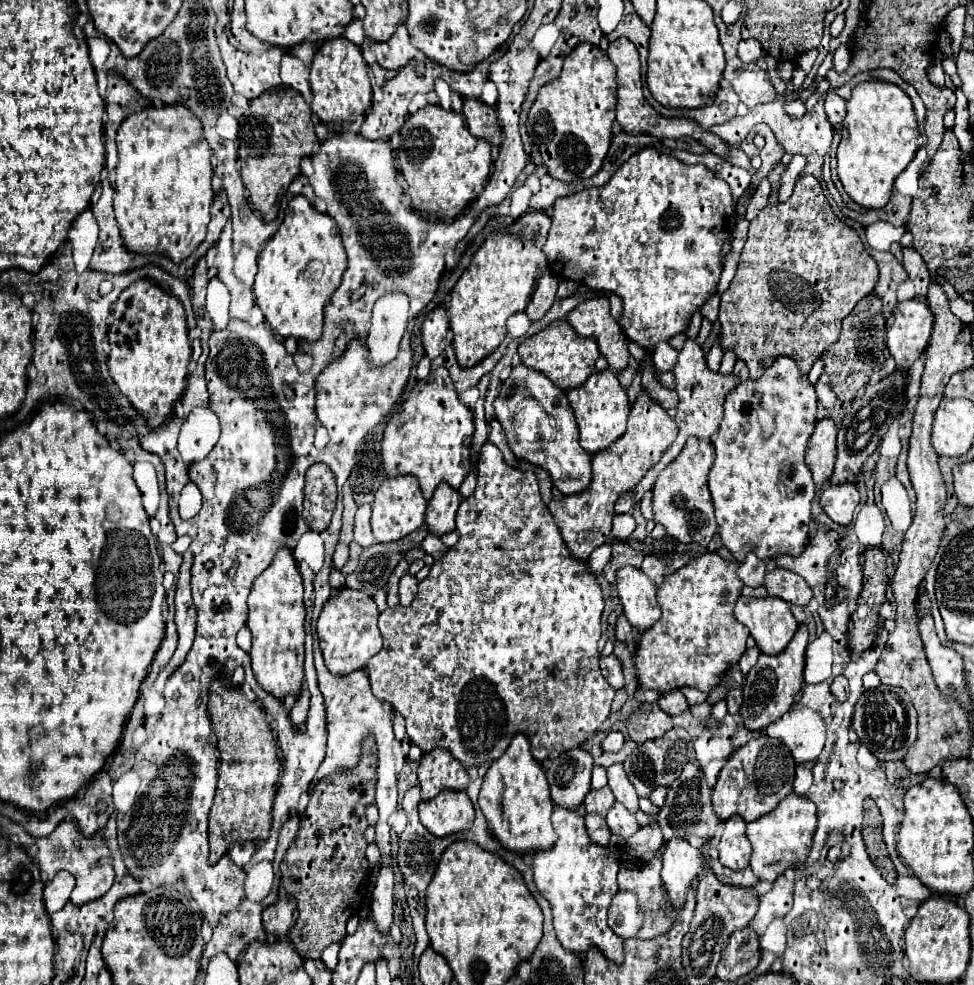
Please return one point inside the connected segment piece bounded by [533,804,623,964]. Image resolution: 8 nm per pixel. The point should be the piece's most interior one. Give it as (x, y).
(579, 878)

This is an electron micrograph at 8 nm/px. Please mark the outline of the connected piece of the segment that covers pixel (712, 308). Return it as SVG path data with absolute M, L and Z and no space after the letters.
M713 295L708 299L701 308L701 313L704 317L708 318L712 323L718 318L720 307L720 295Z

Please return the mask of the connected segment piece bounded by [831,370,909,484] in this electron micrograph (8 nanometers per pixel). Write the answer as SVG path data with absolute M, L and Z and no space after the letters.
M895 370L887 378L867 386L865 394L853 400L851 410L845 414L839 434L837 434L837 462L831 476L831 484L857 480L863 462L877 450L883 434L889 430L889 422L903 414L905 400L907 400L905 396L907 384L909 384L909 374L905 370Z

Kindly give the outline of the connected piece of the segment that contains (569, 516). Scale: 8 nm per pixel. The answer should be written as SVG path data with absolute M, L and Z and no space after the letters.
M641 390L637 400L631 406L625 434L621 438L617 438L607 450L593 454L591 484L583 492L565 496L563 500L549 502L549 512L553 514L553 518L559 526L559 532L563 536L567 548L573 552L573 556L587 560L595 546L609 540L615 500L619 498L619 494L637 486L637 482L643 478L643 474L659 462L659 458L673 444L675 438L677 438L675 420L669 416L669 412L659 402L649 398L647 390Z

